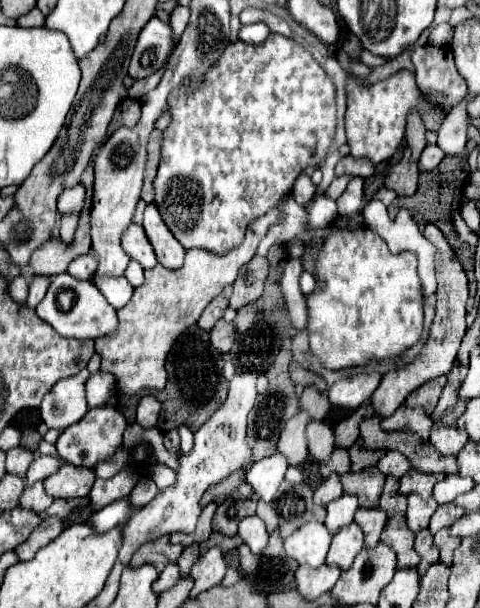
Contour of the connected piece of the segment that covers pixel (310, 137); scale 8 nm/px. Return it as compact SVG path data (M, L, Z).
M271 33L269 39L261 45L249 45L249 43L237 41L225 47L217 65L213 65L205 73L205 85L189 95L185 95L181 89L173 91L169 95L169 107L171 107L173 123L163 131L161 165L155 179L155 203L159 207L163 221L167 223L167 227L173 231L173 235L185 249L197 247L197 249L209 249L213 253L227 253L229 249L237 247L243 241L249 221L265 215L273 205L277 205L277 201L291 191L297 175L303 169L307 169L309 165L319 165L335 135L335 87L331 79L325 75L321 65L313 59L313 55L303 45L299 45L295 39L287 39L277 33Z

